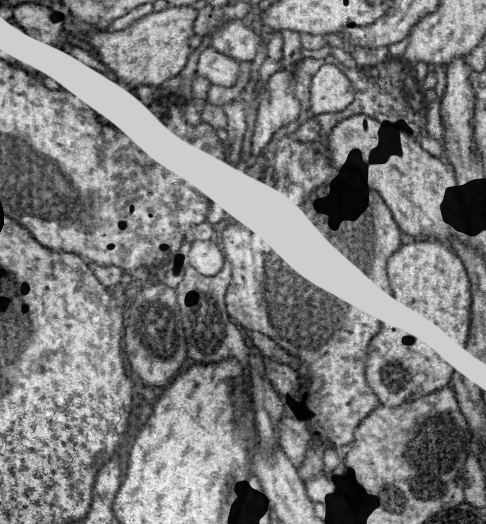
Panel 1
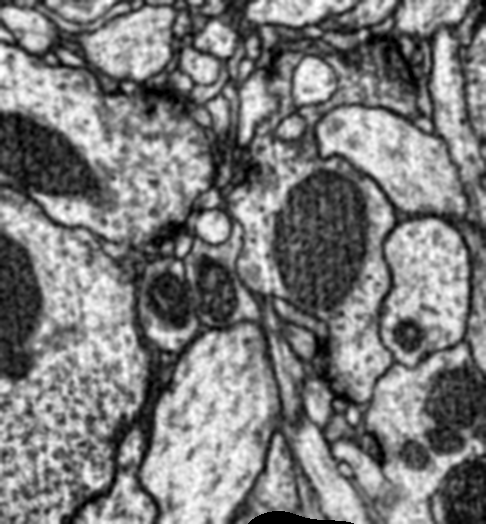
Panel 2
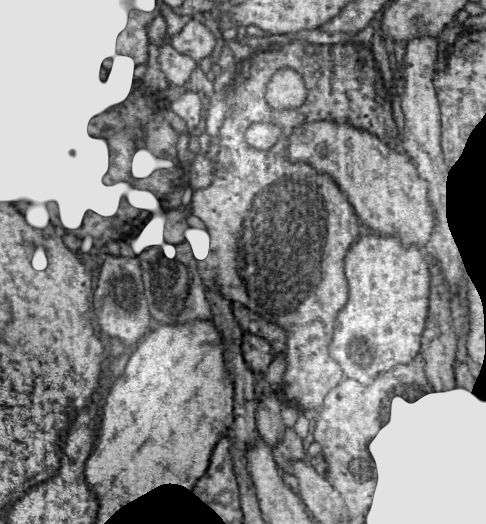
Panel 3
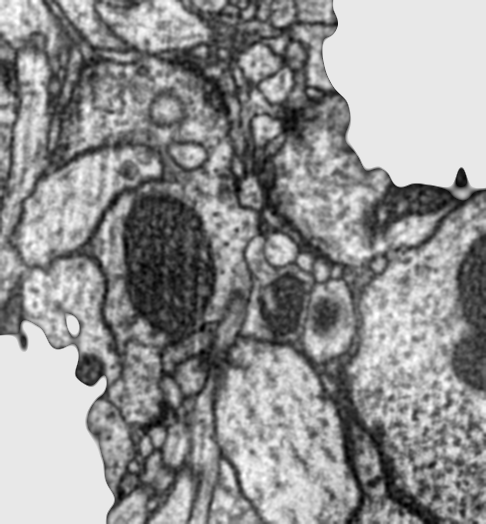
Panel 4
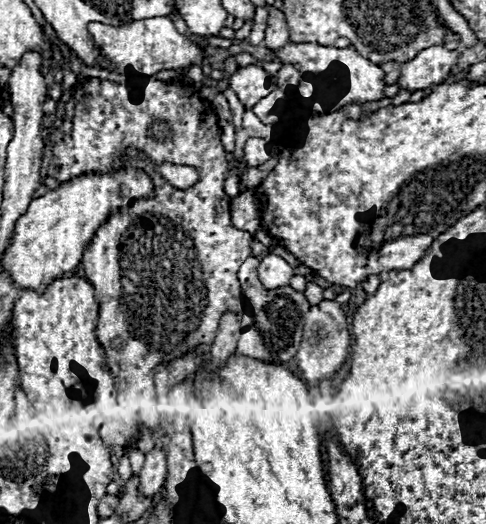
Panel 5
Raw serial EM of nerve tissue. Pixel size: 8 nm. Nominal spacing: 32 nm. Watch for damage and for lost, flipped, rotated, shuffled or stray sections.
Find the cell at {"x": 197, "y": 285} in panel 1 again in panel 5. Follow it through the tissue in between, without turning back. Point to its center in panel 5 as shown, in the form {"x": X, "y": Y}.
{"x": 271, "y": 326}

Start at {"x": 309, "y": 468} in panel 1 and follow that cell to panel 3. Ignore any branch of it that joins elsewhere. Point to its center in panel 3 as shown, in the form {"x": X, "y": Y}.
{"x": 290, "y": 449}

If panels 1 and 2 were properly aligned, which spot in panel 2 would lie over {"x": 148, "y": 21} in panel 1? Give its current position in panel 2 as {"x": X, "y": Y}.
{"x": 128, "y": 21}

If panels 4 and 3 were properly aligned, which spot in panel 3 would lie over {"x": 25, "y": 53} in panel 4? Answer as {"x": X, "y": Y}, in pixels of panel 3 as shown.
{"x": 428, "y": 35}

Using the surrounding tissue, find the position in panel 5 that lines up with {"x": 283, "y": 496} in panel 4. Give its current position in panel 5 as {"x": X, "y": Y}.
{"x": 261, "y": 519}

